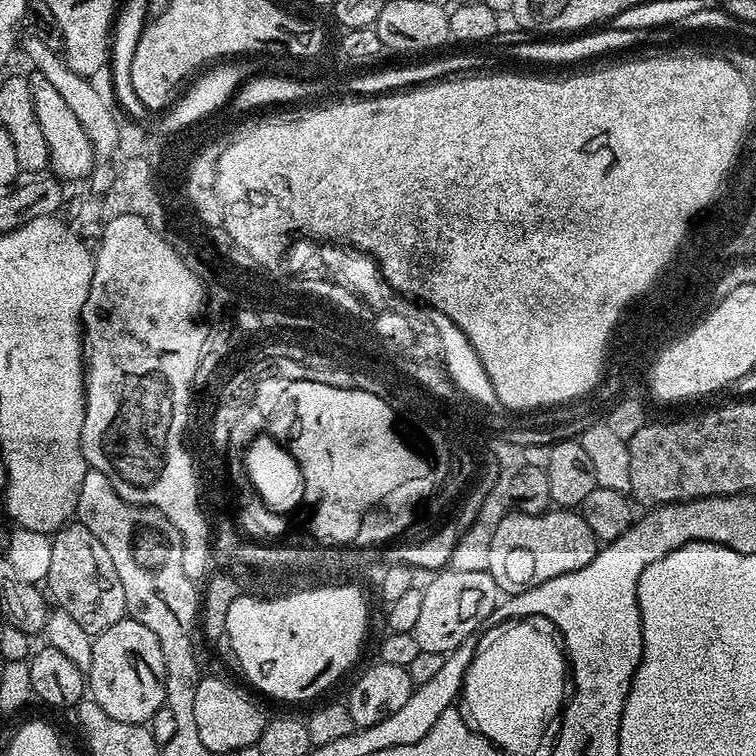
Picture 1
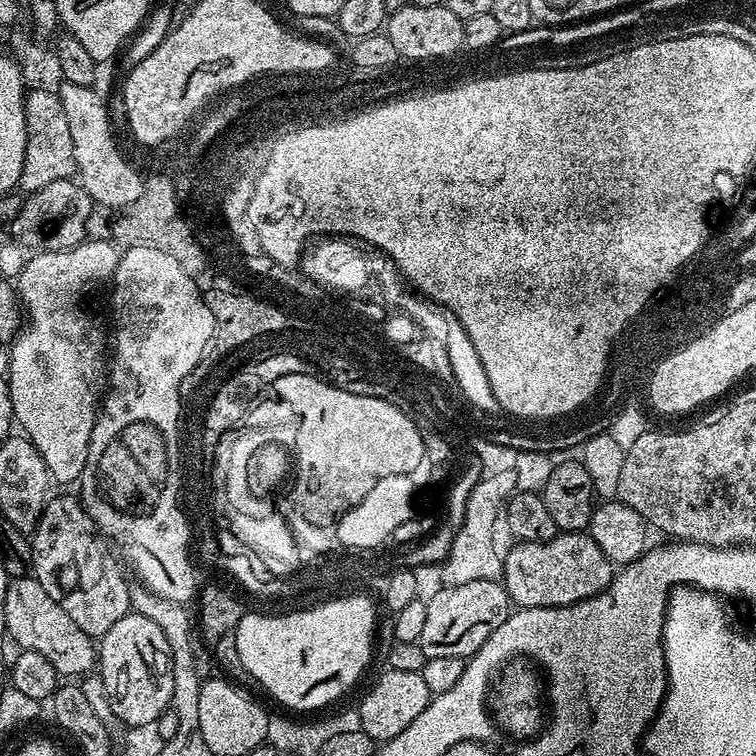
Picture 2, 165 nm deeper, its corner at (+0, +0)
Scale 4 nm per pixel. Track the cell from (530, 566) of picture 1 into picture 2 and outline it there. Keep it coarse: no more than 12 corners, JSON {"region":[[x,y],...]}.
{"region":[[587,531],[502,556],[516,608],[565,608],[603,592],[613,565]]}

